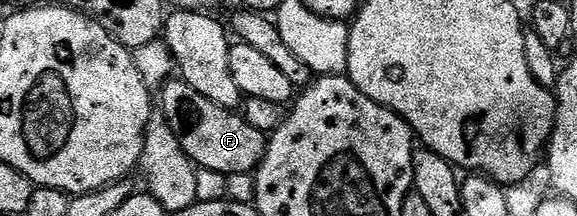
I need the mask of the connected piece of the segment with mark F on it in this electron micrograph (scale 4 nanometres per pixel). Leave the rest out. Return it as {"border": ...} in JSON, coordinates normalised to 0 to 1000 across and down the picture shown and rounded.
{"border":[[[296,366],[281,398],[279,426],[274,435],[272,468],[282,481],[279,532],[289,556],[289,583],[300,606],[300,625],[307,625],[307,662],[314,662],[314,681],[321,699],[321,718],[329,745],[338,750],[347,787],[360,782],[366,801],[386,801],[385,810],[399,810],[404,801],[432,801],[440,806],[451,755],[456,750],[456,704],[463,690],[463,634],[452,606],[445,606],[445,588],[432,588],[432,569],[419,532],[406,505],[392,505],[376,477],[369,477],[369,458],[355,458],[355,440],[348,440],[348,421],[334,421],[334,403],[328,403],[328,384],[321,384],[315,366]]]}

